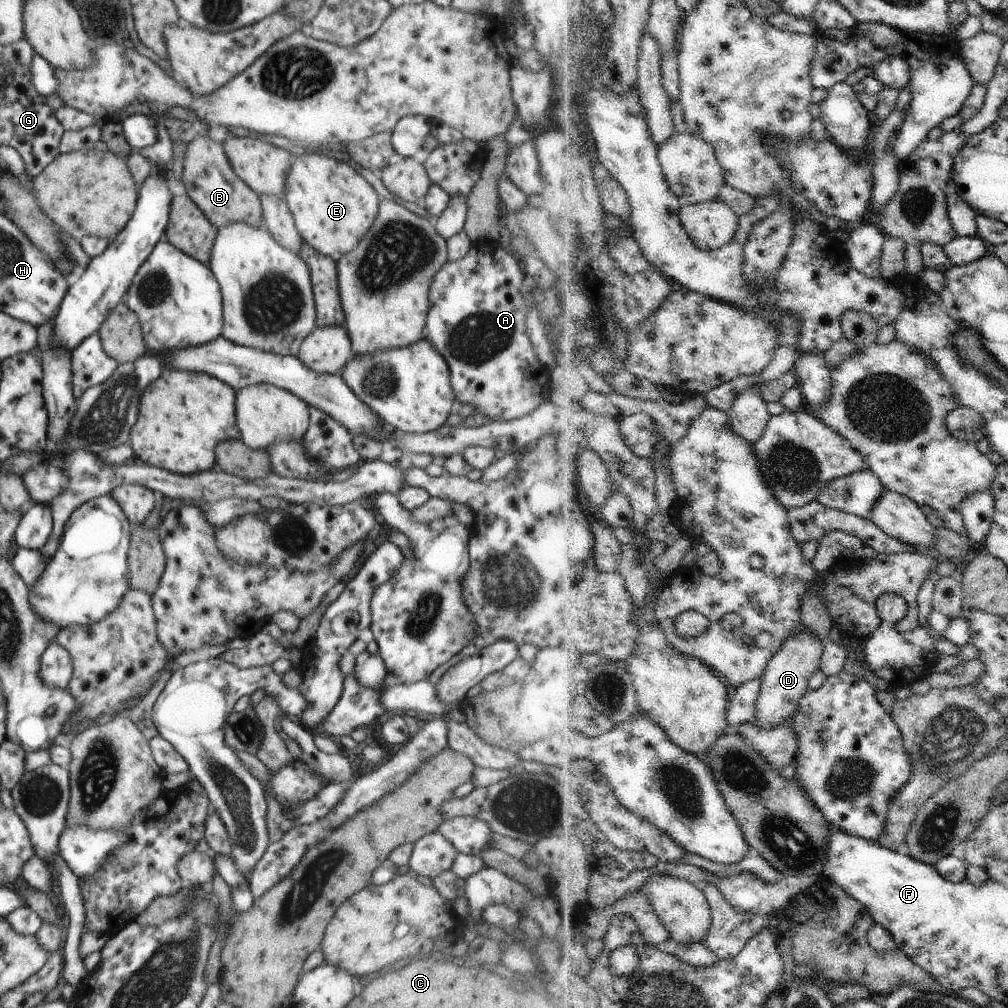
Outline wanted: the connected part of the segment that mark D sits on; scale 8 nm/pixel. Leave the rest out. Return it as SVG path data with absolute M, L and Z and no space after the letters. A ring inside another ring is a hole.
M807 630L795 637L790 636L784 647L772 658L764 674L760 697L756 702L756 726L771 730L796 715L800 710L801 701L810 691L810 680L820 668L823 654L824 640L819 640Z

